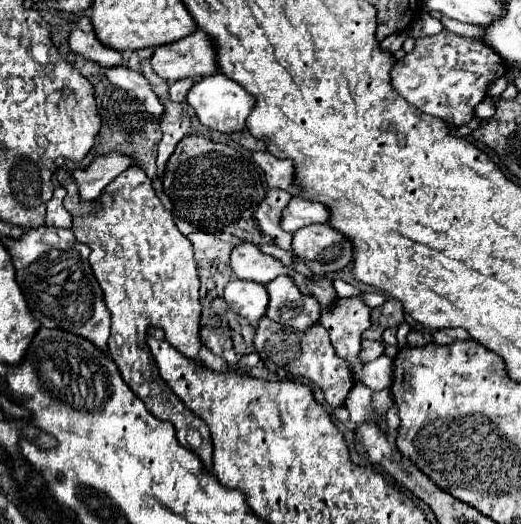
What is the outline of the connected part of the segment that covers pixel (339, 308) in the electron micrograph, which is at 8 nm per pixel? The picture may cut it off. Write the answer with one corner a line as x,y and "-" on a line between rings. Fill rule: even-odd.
359,295
337,299
331,311
321,313
321,325
329,331
337,357
349,363
355,381
361,381
361,371
365,367
359,359
359,351
361,351
361,331
365,331
371,325
369,317
371,309
363,303

